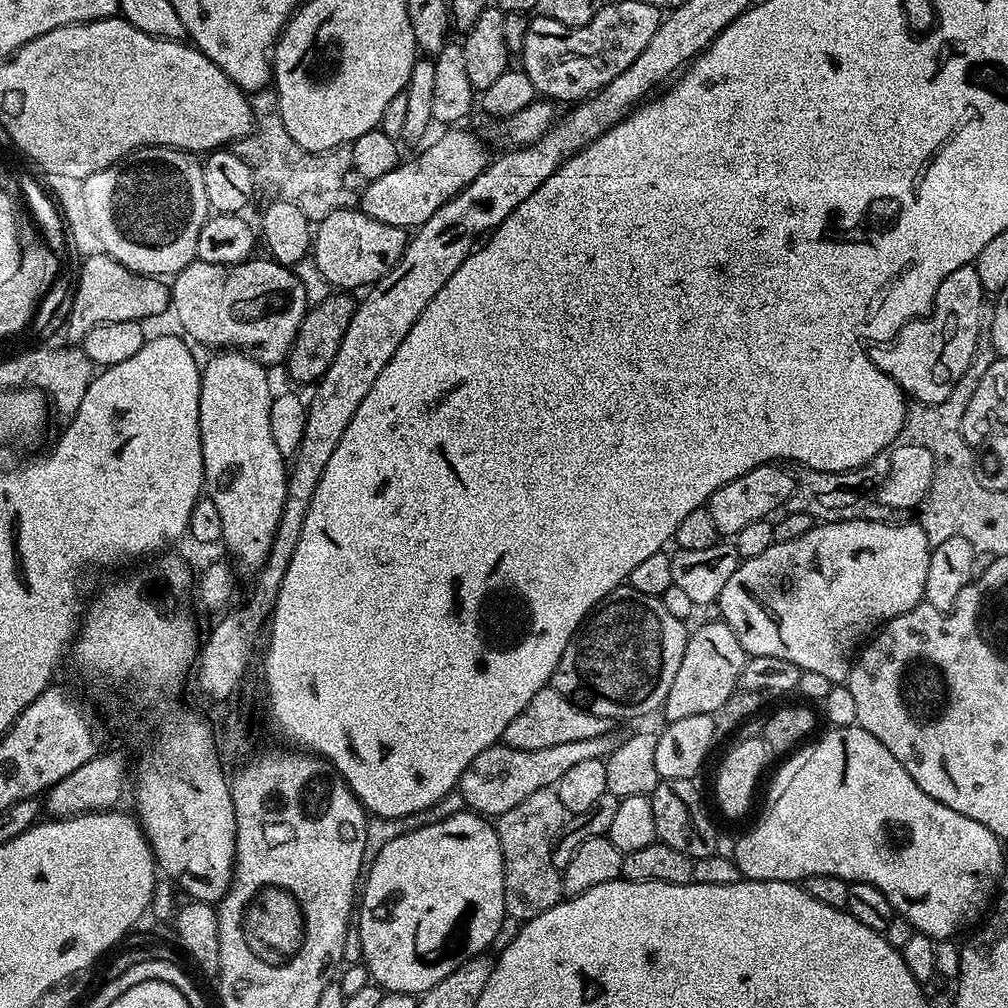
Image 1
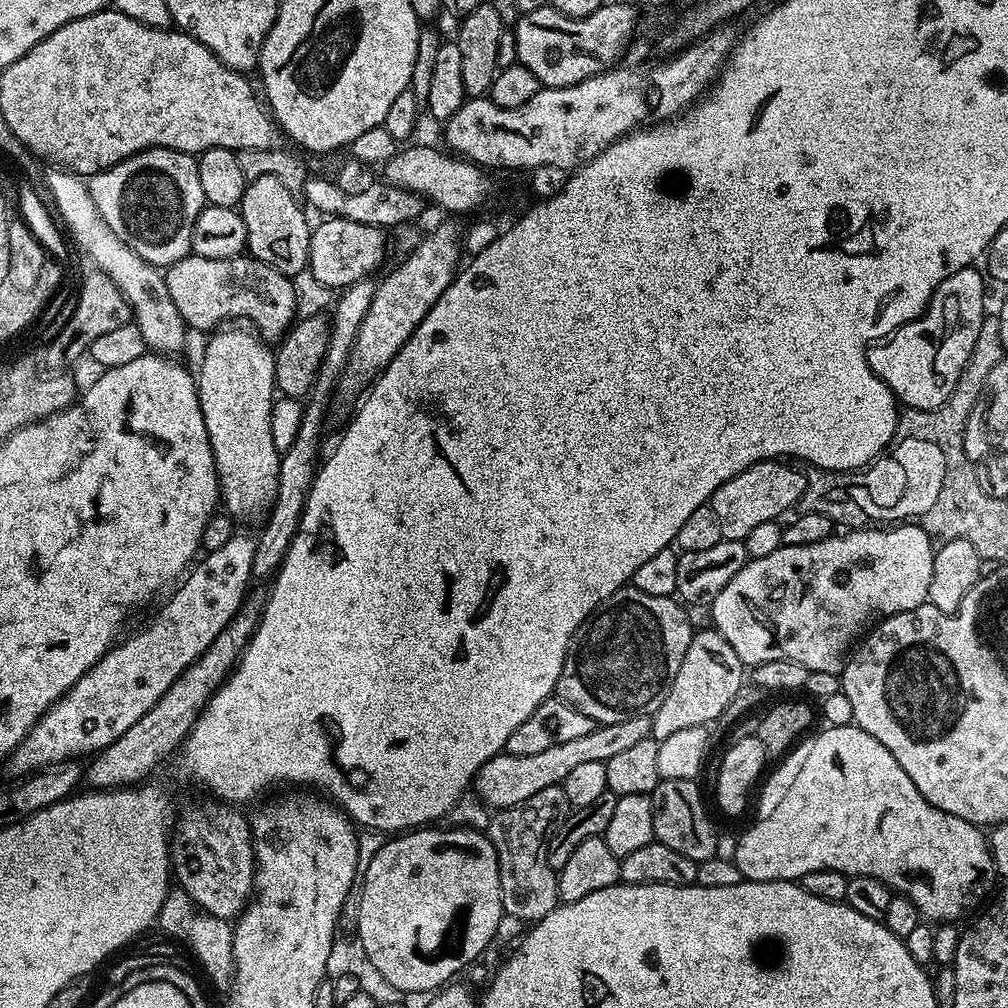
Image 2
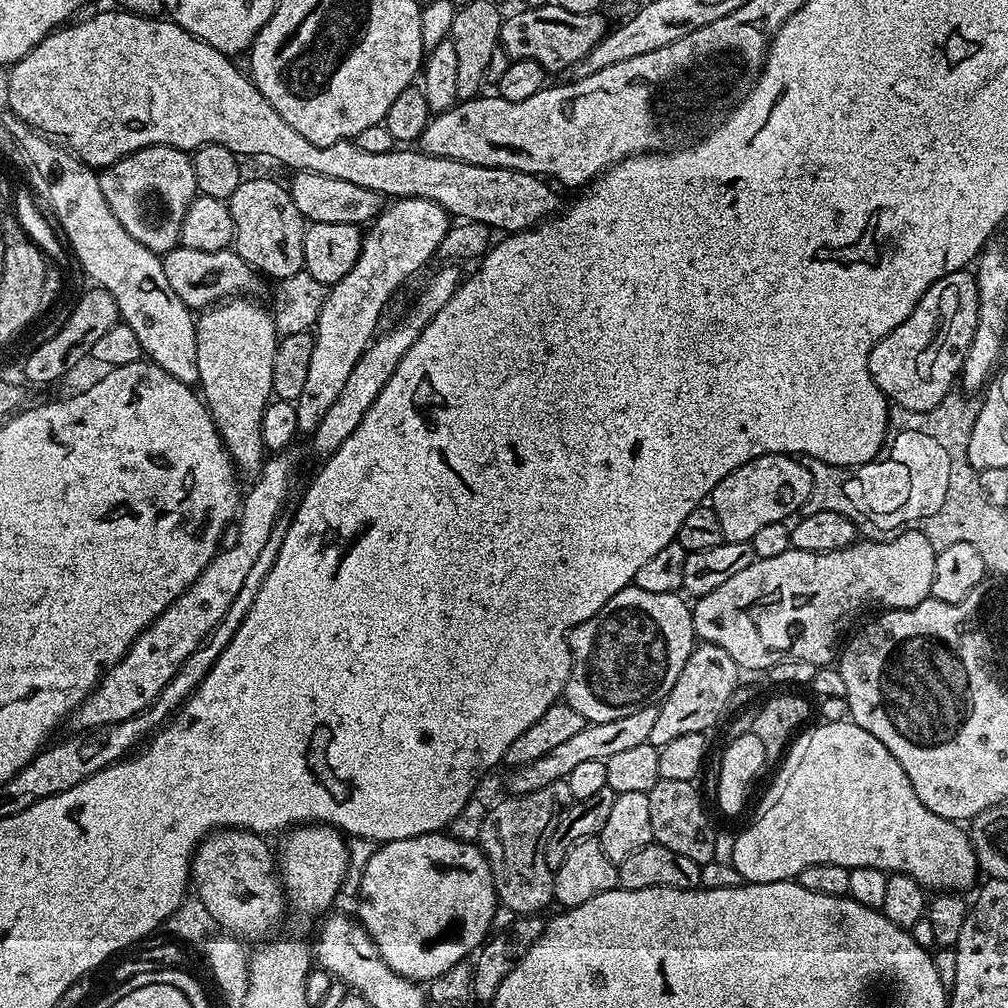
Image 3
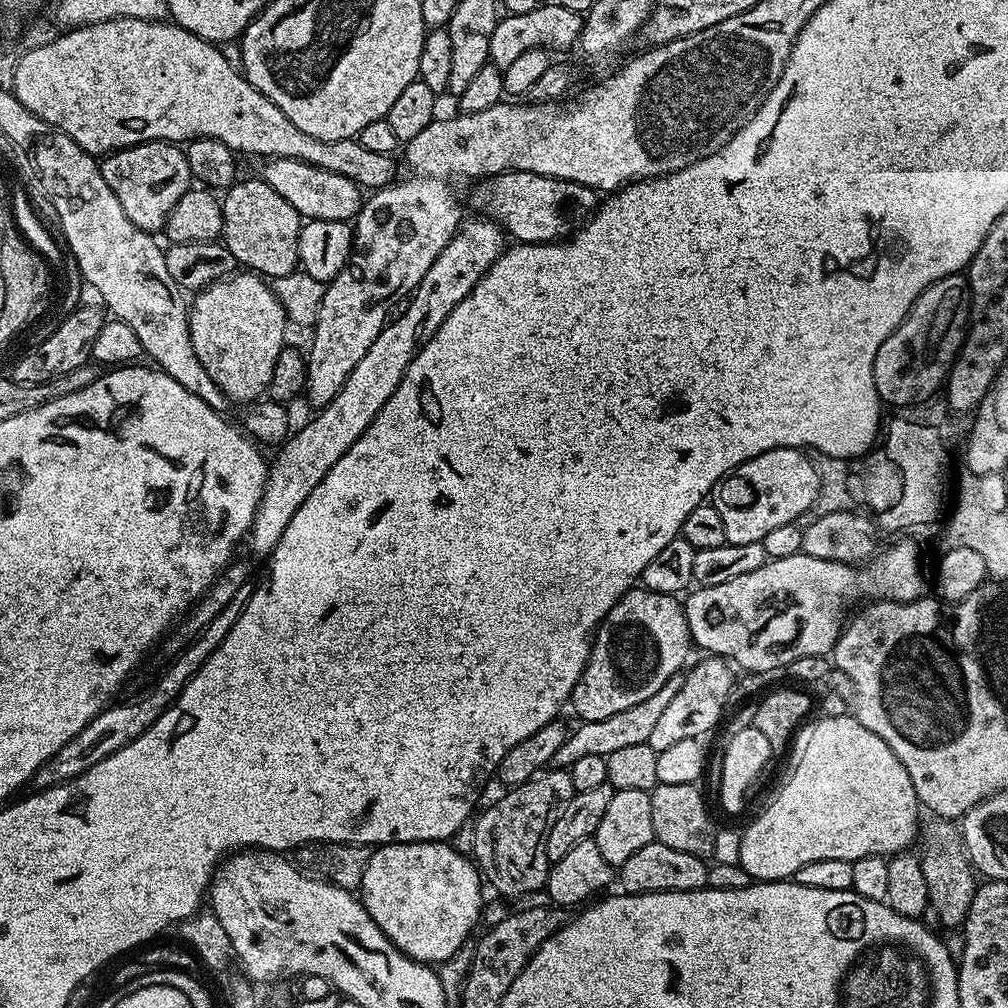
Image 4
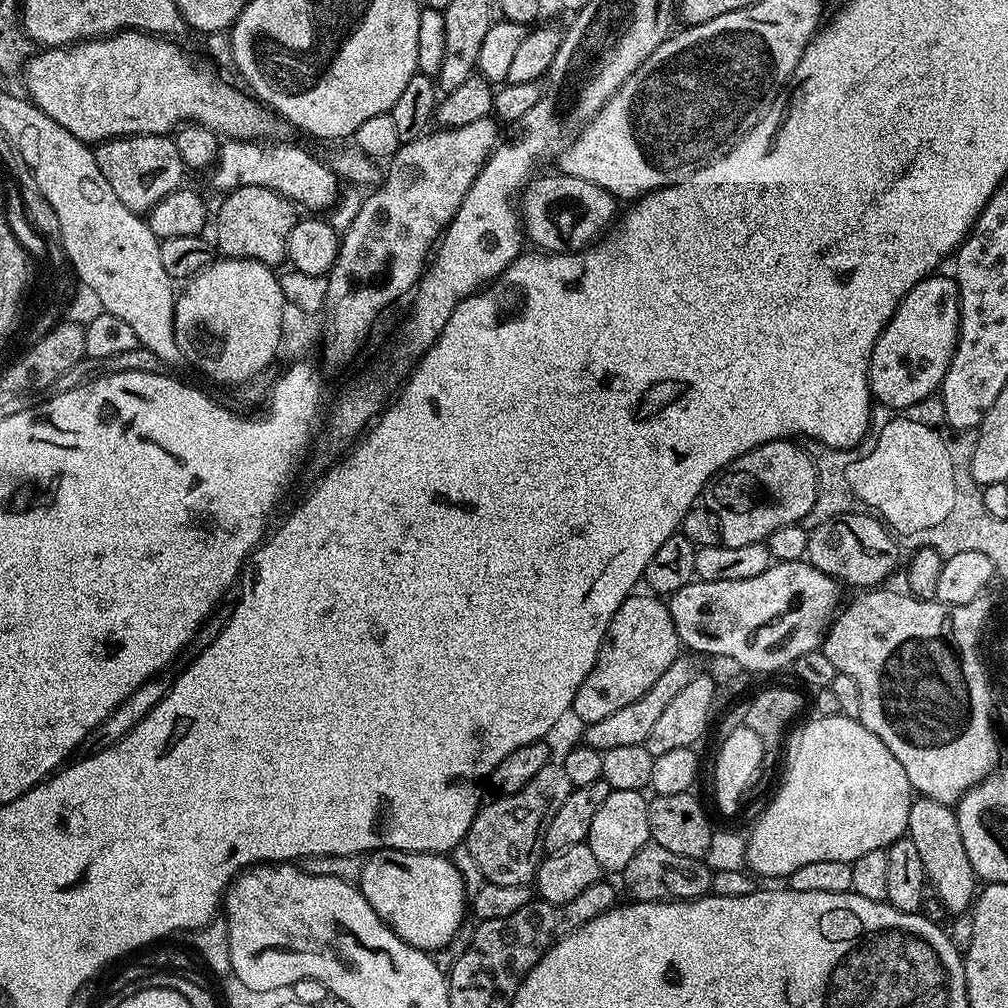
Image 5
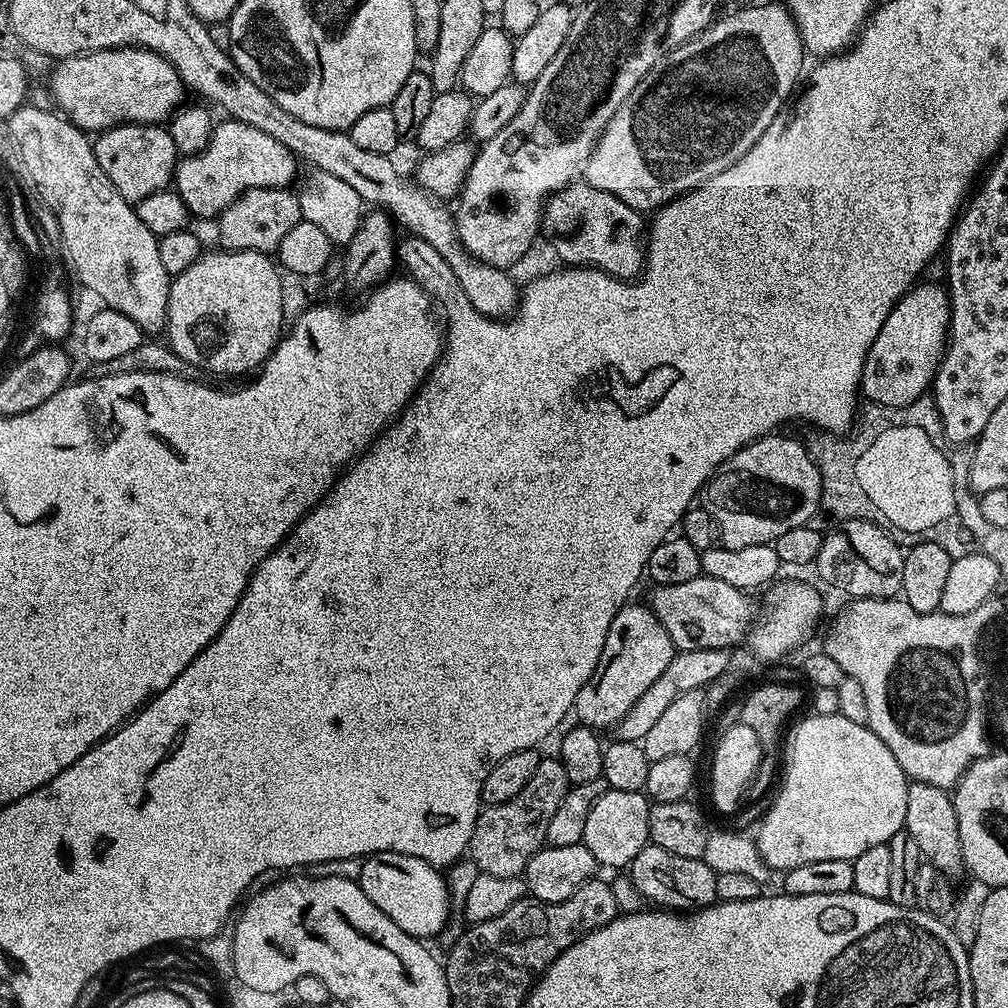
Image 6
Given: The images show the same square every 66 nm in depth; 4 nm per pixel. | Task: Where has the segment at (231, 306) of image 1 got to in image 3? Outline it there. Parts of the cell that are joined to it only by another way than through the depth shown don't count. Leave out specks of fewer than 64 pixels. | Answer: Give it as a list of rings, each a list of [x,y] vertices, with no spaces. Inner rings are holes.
[[[177,246],[163,253],[162,259],[166,278],[174,294],[178,294],[185,306],[193,310],[207,310],[229,298],[255,297],[262,283],[260,273],[251,268],[232,248],[211,252]]]

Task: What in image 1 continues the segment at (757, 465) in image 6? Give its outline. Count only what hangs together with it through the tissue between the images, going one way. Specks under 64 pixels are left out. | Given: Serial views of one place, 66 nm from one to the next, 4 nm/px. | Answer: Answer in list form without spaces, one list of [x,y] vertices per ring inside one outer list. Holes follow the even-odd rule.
[[[775,463],[763,464],[742,474],[742,478],[734,478],[734,482],[726,482],[726,486],[714,490],[706,507],[721,537],[734,538],[738,530],[750,526],[750,522],[767,520],[773,515],[771,512],[779,513],[787,505],[796,490],[796,480],[784,468],[787,467]]]

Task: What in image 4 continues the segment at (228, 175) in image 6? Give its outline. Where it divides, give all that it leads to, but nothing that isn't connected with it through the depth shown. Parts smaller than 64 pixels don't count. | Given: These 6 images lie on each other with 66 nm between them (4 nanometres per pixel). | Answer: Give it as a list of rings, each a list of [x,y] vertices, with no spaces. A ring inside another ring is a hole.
[[[272,158],[265,164],[268,165],[262,172],[263,180],[274,190],[278,190],[278,194],[282,194],[282,198],[286,198],[286,202],[290,202],[290,206],[294,206],[294,210],[298,210],[298,214],[305,221],[338,222],[343,220],[352,222],[360,213],[362,189],[350,178],[290,158],[282,158],[281,160]]]

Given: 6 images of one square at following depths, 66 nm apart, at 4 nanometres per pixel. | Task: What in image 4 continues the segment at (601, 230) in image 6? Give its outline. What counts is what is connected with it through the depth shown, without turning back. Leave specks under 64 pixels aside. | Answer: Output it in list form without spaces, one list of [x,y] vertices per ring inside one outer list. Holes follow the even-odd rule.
[[[497,172],[481,179],[475,187],[472,204],[480,208],[479,215],[499,224],[511,239],[513,236],[513,241],[521,244],[550,244],[567,237],[577,225],[587,221],[598,204],[595,188],[533,172]]]

